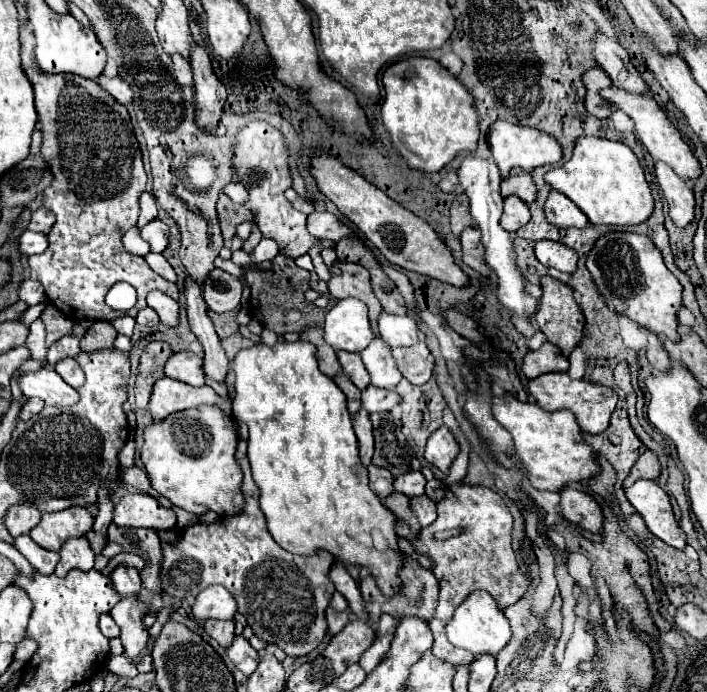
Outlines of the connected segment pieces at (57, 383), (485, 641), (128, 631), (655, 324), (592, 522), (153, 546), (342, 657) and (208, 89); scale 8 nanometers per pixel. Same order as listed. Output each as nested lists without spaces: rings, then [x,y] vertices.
[[[56,370],[20,372],[18,386],[26,398],[42,398],[48,406],[70,406],[78,400],[78,392],[68,386]]]
[[[474,592],[470,594],[454,612],[452,620],[446,624],[446,638],[452,646],[456,648],[464,648],[468,652],[472,652],[474,656],[480,654],[490,654],[496,656],[508,642],[510,642],[510,624],[508,618],[504,616],[504,612],[498,608],[498,604],[494,602],[494,598],[486,592]]]
[[[122,598],[110,610],[110,616],[120,626],[120,640],[130,660],[134,660],[148,642],[148,632],[142,626],[142,616],[146,612],[148,604],[142,604],[138,598]]]
[[[612,230],[592,246],[586,266],[598,286],[598,292],[614,306],[616,312],[632,318],[636,324],[658,336],[678,340],[676,312],[682,306],[682,286],[666,268],[660,250],[644,234]]]
[[[570,486],[562,488],[558,494],[560,494],[562,518],[566,518],[568,522],[572,522],[588,532],[598,534],[602,530],[602,510],[592,496],[584,494],[580,490],[574,490]]]
[[[110,524],[108,544],[104,546],[102,554],[106,558],[112,558],[120,552],[132,552],[142,556],[146,560],[146,566],[140,570],[144,590],[148,590],[154,596],[162,594],[162,550],[158,532],[152,528],[120,528]]]
[[[350,620],[340,634],[332,636],[330,644],[324,650],[324,656],[332,660],[336,676],[340,676],[350,664],[370,648],[374,642],[374,628],[362,620]]]
[[[192,44],[190,64],[192,64],[192,72],[194,72],[196,122],[198,122],[198,126],[210,130],[220,120],[224,102],[226,102],[226,90],[222,90],[222,82],[216,80],[204,46]]]

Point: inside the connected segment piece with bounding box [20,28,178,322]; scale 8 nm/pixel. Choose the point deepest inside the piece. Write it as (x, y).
(88, 143)

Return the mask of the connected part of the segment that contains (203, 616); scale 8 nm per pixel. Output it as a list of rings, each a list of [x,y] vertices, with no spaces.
[[[212,584],[196,596],[196,604],[192,606],[192,614],[200,622],[206,622],[210,618],[230,620],[236,614],[236,602],[224,586]]]

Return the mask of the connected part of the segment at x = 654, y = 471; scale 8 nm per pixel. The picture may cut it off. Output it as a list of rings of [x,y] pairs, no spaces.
[[[646,450],[646,452],[638,458],[638,462],[634,464],[632,472],[626,476],[624,488],[632,486],[636,480],[642,480],[642,478],[644,478],[644,480],[656,480],[658,476],[660,476],[660,462],[658,462],[658,458],[656,458],[654,452]]]

